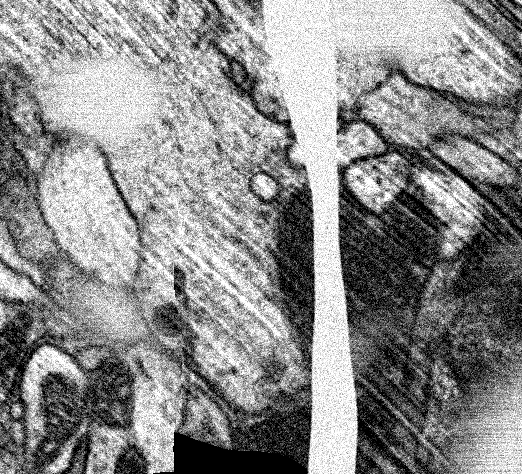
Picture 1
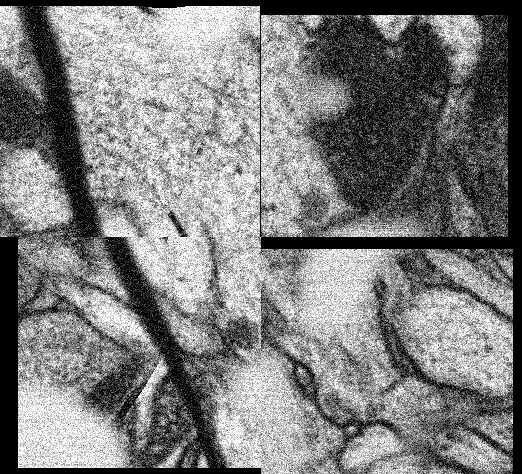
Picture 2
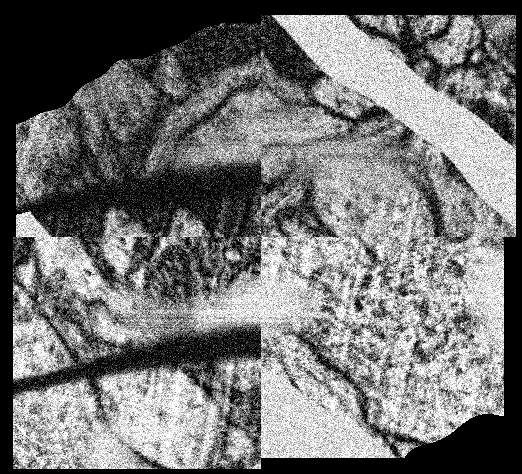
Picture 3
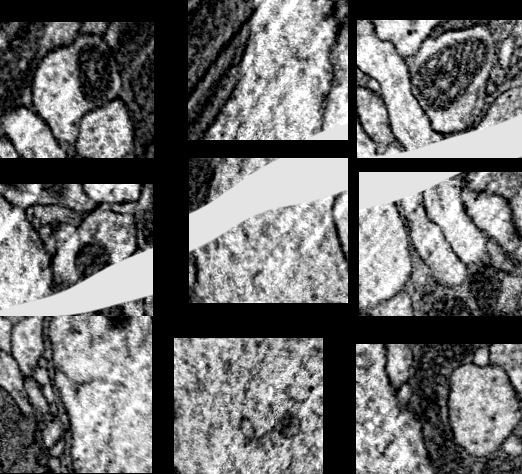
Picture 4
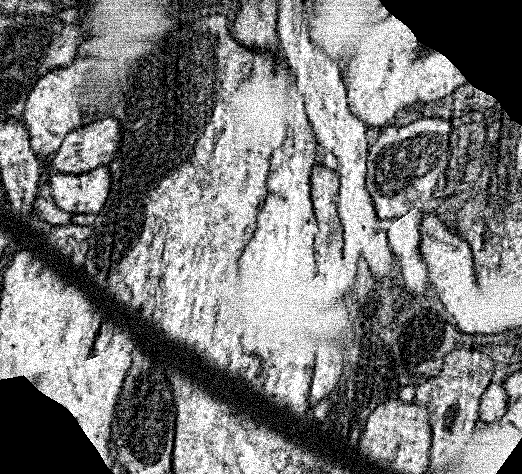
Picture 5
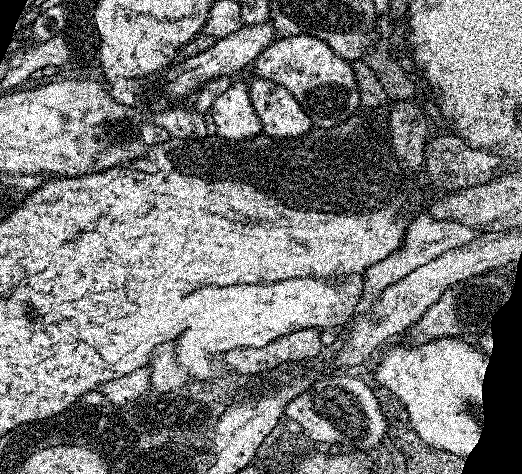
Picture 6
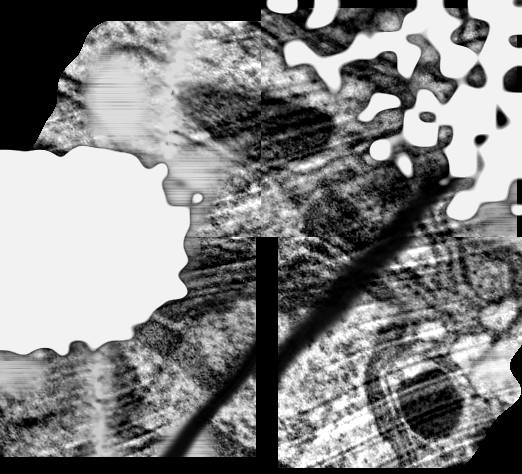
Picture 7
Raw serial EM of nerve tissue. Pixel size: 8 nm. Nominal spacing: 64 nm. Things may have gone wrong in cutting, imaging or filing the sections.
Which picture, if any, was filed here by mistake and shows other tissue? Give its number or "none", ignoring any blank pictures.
7

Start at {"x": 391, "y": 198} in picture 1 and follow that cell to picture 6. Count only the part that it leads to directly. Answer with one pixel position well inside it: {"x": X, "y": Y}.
{"x": 280, "y": 110}

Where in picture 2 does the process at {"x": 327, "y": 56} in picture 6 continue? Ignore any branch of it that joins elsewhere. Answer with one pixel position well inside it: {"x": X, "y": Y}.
{"x": 444, "y": 47}

